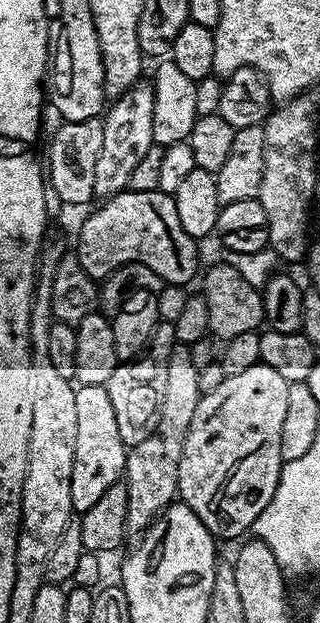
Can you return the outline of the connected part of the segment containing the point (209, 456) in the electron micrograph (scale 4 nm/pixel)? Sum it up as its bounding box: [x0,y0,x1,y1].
[177,364,290,539]

